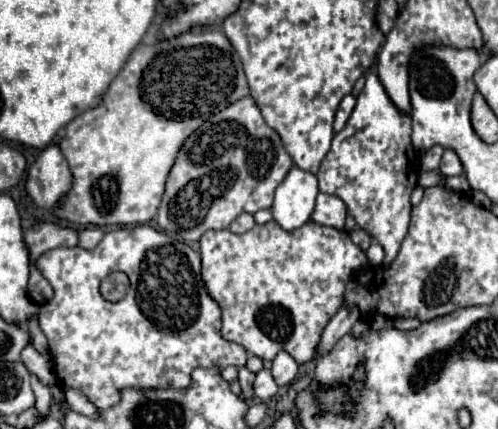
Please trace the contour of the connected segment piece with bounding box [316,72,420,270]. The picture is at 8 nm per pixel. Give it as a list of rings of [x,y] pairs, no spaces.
[[[370,72],[360,96],[356,98],[346,128],[334,134],[330,152],[316,174],[320,192],[340,196],[356,224],[384,248],[384,270],[388,270],[398,256],[400,244],[406,236],[412,210],[410,194],[416,188],[420,174],[420,156],[412,148],[410,134],[410,118],[392,104],[378,76]]]

